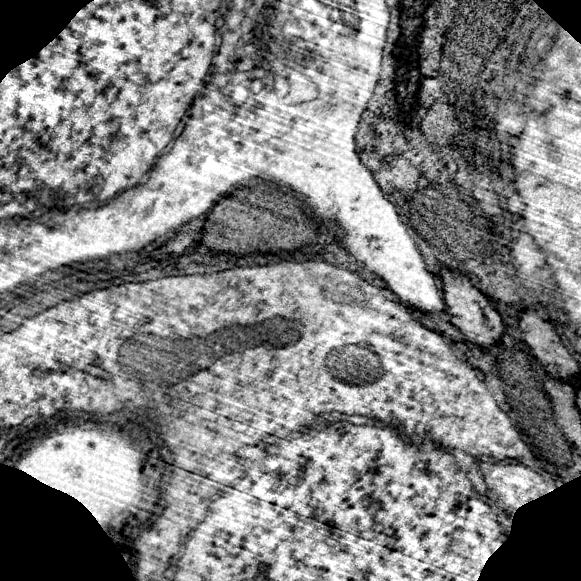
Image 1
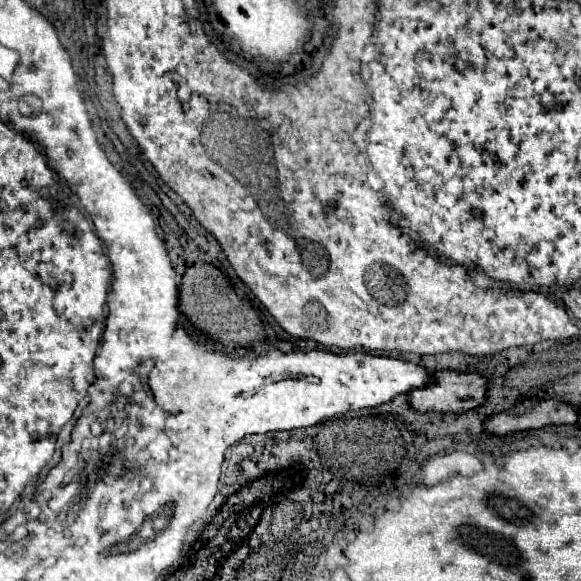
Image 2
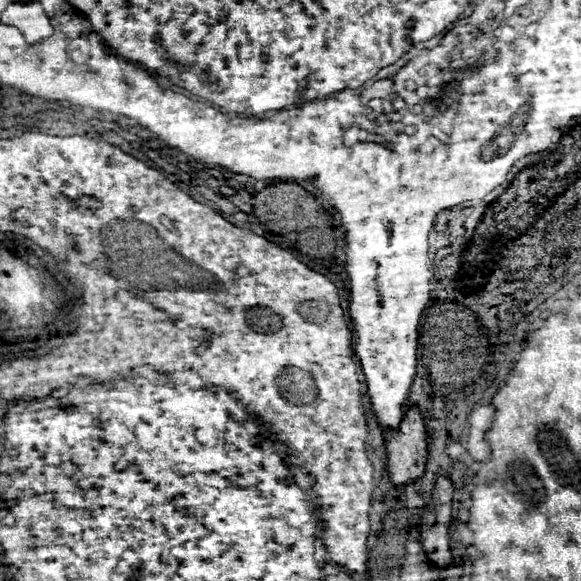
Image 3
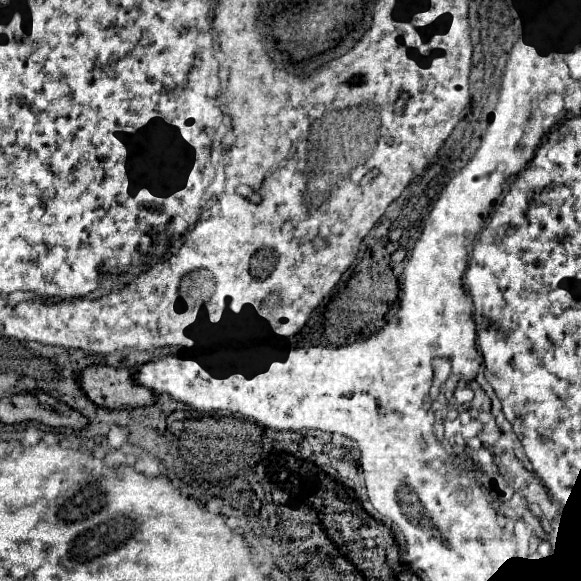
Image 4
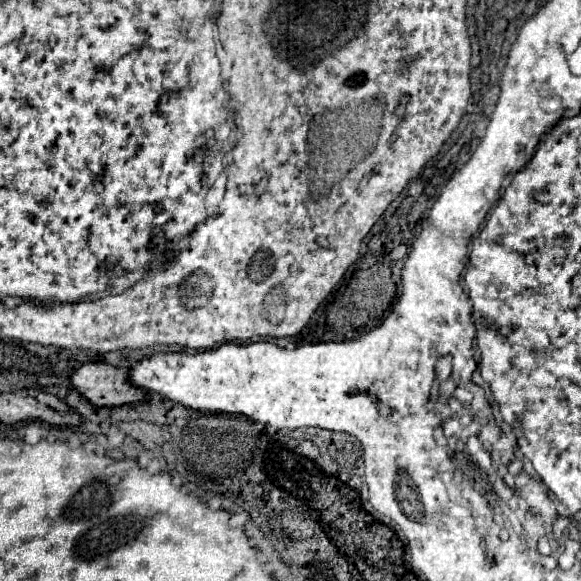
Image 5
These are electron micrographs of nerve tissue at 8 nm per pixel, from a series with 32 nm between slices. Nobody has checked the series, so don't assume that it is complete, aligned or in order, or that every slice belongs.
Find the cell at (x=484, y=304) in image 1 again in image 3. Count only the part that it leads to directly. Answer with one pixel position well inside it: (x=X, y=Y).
(x=407, y=447)

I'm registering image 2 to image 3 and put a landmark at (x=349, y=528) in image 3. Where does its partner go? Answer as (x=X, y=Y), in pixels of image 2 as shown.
(x=532, y=324)

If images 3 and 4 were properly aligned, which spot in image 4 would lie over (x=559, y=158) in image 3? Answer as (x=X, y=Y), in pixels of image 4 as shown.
(x=395, y=571)

